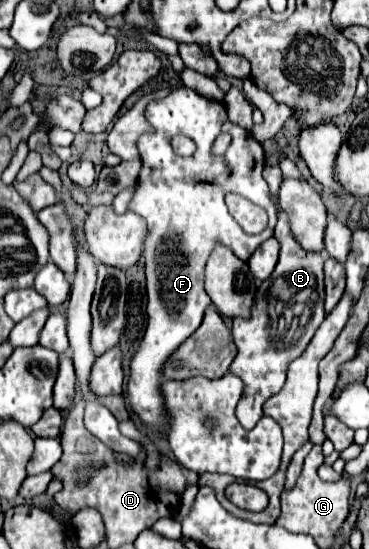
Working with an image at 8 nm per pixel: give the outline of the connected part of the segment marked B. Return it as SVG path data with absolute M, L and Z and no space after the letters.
M278 210L274 238L280 242L280 260L272 276L258 288L250 320L234 318L232 324L236 358L230 364L230 374L244 382L244 394L236 406L236 418L244 428L256 426L256 422L262 418L262 404L284 386L288 364L304 352L326 316L322 274L324 256L306 252L294 242L288 216L282 210Z

